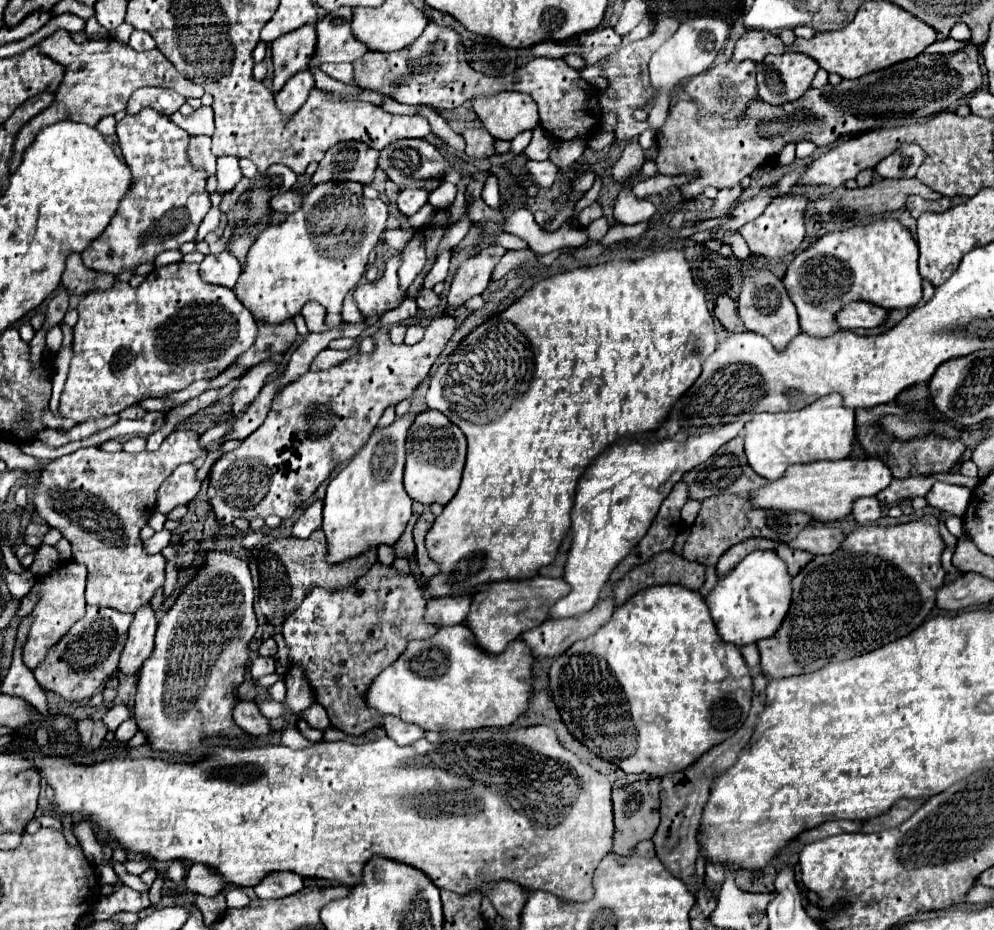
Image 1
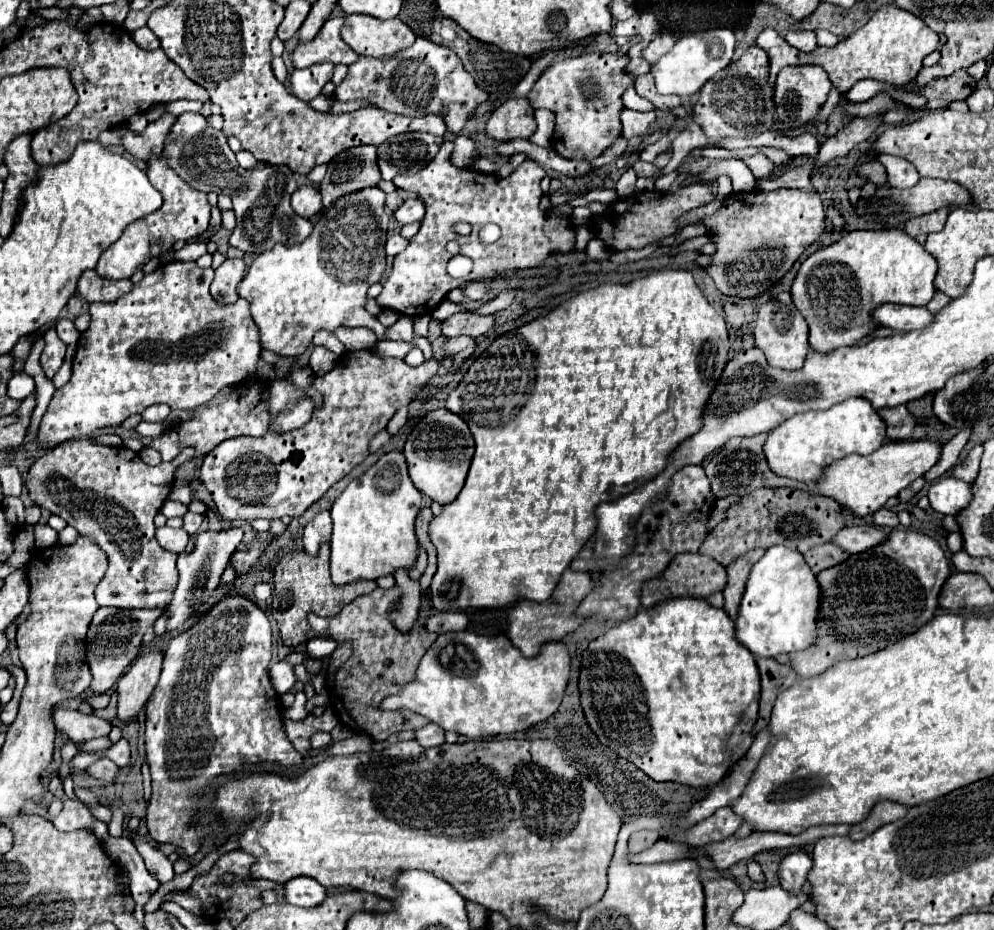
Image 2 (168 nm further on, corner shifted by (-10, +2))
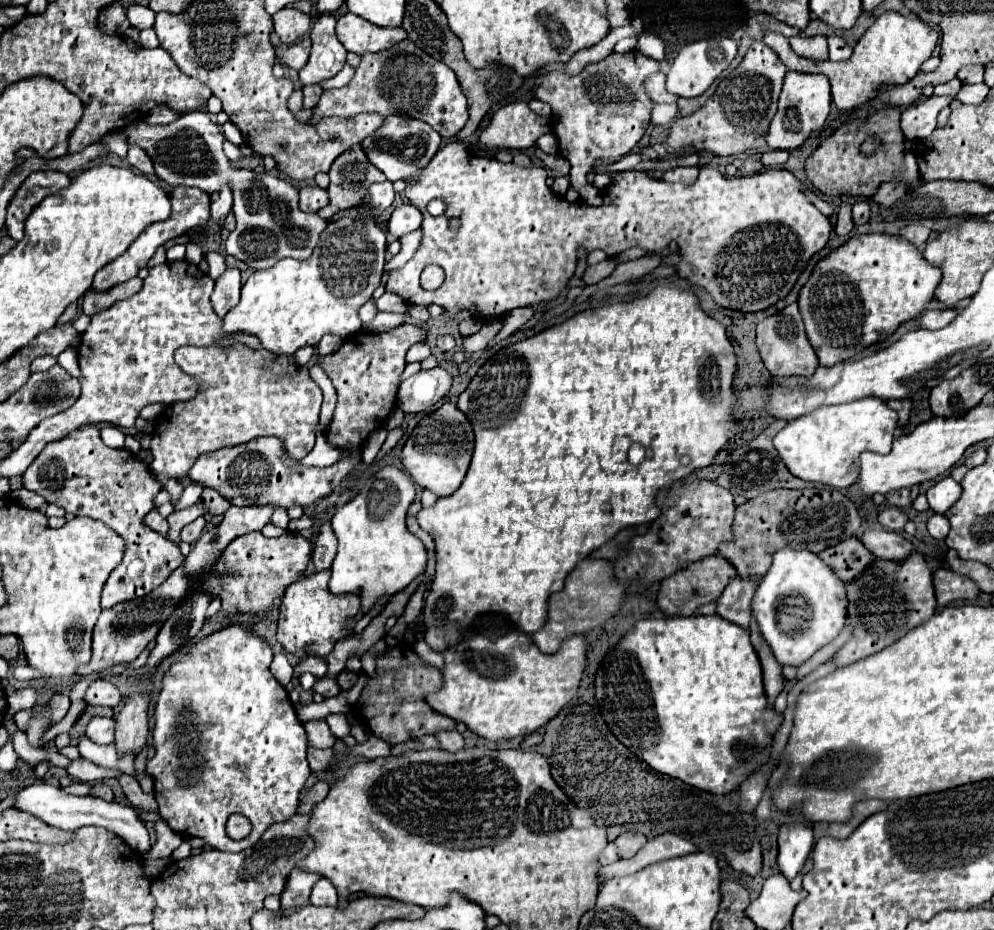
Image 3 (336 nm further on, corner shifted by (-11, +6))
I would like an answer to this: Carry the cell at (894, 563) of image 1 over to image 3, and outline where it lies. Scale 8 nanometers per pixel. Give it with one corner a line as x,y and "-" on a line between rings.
912,552
908,558
894,562
894,560
880,560
874,558
874,562
854,580
846,582
846,596
848,596
848,618
846,624
852,626
852,636
850,640
834,654
834,664
836,666
848,666
852,662
858,662
866,656
872,656
880,652
882,648
894,644
900,640
906,632
912,628
920,626
922,622
930,620
936,612
936,596
934,596
934,586
932,586
932,572
928,568
928,562
922,552

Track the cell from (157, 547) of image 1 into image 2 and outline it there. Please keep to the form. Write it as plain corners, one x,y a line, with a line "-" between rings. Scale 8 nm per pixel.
163,526
163,528
155,530
155,538
161,544
161,548
165,548
165,550
169,550
173,554
181,554
185,550
185,546
187,546
189,534
183,528

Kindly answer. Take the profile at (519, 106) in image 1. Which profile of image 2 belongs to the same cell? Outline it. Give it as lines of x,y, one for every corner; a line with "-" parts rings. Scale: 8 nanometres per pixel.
527,98
503,102
487,120
485,134
495,142
507,142
515,138
531,138
537,122
533,118
533,108

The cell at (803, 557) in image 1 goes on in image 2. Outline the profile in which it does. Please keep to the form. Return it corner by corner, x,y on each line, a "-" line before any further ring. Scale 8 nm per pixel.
821,544
821,546
815,546
813,550
809,550
805,554
805,562
809,564
809,568
819,574
821,570
827,570
831,566
837,566
839,562
845,562
851,554
847,554
843,548
835,546
835,544

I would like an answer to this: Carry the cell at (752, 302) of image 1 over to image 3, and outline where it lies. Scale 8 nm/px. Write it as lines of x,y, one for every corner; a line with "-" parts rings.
790,304
782,312
764,318
758,324
756,344
758,344
764,366
776,376
794,376
794,374
808,376
818,366
818,358
814,354
814,348
810,346
806,332
804,332
804,322
798,312
798,304

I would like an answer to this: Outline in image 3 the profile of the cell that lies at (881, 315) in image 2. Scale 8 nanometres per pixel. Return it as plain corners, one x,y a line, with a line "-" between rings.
926,310
924,314
920,314
916,320
920,324
920,328
928,328
928,330
938,330
942,326
946,326
948,322
952,322
952,318
956,316
956,310

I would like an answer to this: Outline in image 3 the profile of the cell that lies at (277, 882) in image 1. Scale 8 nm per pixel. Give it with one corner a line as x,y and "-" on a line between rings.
320,878
320,880
312,886
310,904
314,904
314,906
336,906
336,904
338,904
336,888
334,888
326,878

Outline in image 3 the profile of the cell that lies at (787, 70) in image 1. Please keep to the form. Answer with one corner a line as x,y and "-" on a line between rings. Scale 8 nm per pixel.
788,72
784,78
778,112
770,124
768,130
768,146
772,150
788,150
798,148
802,142
816,130
820,130
830,114
830,82
824,74
800,74
800,72

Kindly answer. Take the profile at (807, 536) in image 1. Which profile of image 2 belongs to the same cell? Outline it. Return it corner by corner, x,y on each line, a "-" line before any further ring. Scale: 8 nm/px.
847,526
833,538
833,544
841,546
851,554
859,554
885,540
887,540
887,534
877,526

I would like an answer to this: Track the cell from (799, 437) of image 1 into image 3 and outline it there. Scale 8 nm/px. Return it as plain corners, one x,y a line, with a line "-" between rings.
878,398
822,406
788,422
774,436
774,448
794,476
832,488
848,488
856,480
856,462
860,452
872,450
878,454
888,454
896,436
896,422
896,412

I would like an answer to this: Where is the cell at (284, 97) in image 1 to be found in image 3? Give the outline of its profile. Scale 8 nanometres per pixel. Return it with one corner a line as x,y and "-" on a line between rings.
334,14
318,16
312,28
312,52
306,66
300,70
302,86
322,84
324,80
336,76
346,64
346,48
336,38

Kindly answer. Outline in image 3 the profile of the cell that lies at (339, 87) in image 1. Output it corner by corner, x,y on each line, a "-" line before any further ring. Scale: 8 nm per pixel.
306,86
306,88
302,88
302,92
304,92
304,108
314,108
320,100
322,88
320,86

